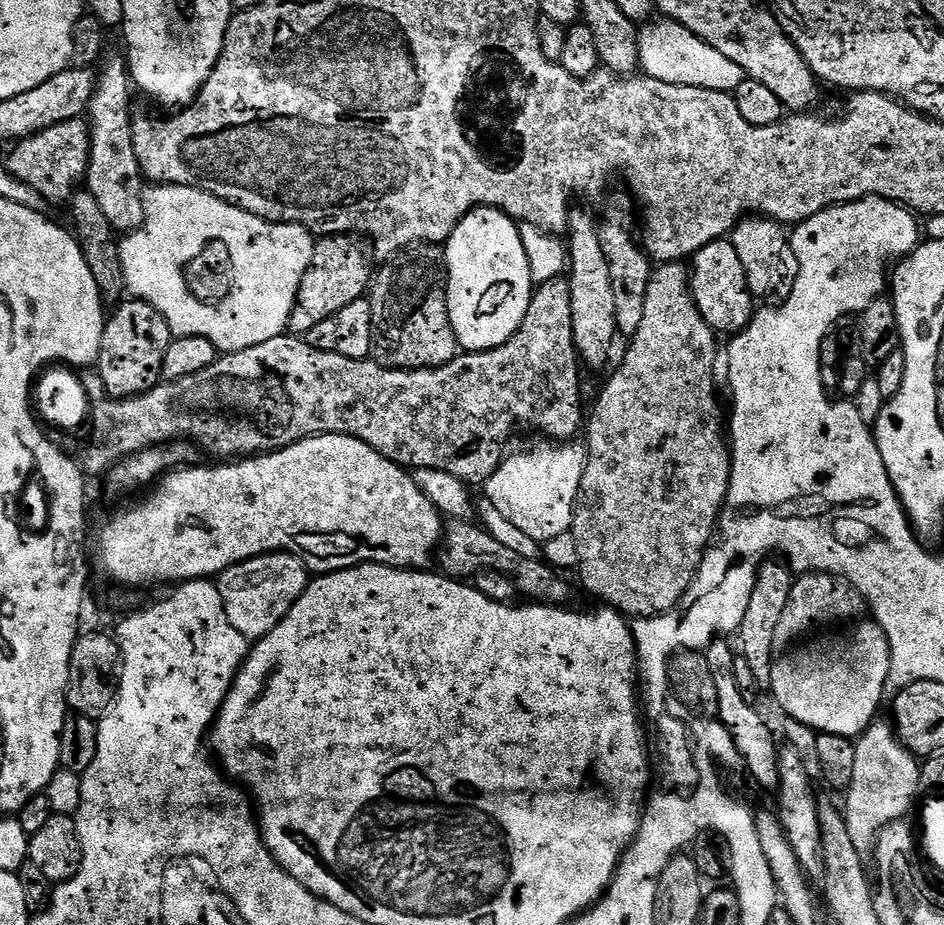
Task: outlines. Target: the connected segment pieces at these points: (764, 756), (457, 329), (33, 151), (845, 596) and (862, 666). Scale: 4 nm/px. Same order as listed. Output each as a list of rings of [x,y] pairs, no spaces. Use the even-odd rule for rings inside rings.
[[[717,638],[708,645],[706,655],[710,662],[710,670],[714,674],[714,686],[718,686],[718,719],[726,726],[730,738],[734,738],[734,746],[738,750],[743,767],[764,788],[779,789],[778,758],[781,745],[776,744],[776,736],[770,725],[764,721],[764,716],[755,707],[753,701],[747,700],[738,690],[738,678],[734,678],[734,662],[737,653],[727,644],[727,639]]]
[[[475,208],[467,212],[453,230],[444,248],[448,313],[456,343],[464,352],[485,352],[507,342],[522,326],[526,310],[532,301],[534,285],[526,250],[522,250],[520,224],[496,208]]]
[[[83,119],[58,122],[46,130],[25,136],[11,145],[6,171],[26,186],[33,188],[49,205],[72,199],[76,184],[88,174],[88,151],[90,150],[89,125]]]
[[[809,572],[801,575],[792,585],[786,610],[782,610],[778,634],[774,634],[774,646],[777,650],[791,649],[797,643],[795,640],[806,635],[811,628],[816,628],[819,624],[836,624],[839,620],[855,621],[865,615],[863,612],[866,612],[864,596],[850,581],[841,576],[833,576],[830,572]]]
[[[868,618],[860,623],[855,625],[856,640],[836,640],[833,644],[820,644],[817,648],[797,647],[773,663],[770,681],[772,696],[788,720],[797,720],[817,734],[825,732],[856,738],[877,719],[876,711],[884,696],[884,683],[887,685],[890,680],[890,642],[875,619]]]

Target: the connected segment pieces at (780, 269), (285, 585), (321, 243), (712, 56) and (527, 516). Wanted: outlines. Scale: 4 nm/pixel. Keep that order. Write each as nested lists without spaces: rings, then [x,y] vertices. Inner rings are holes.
[[[752,214],[741,220],[732,229],[730,239],[734,250],[738,250],[738,259],[742,262],[742,270],[746,270],[748,289],[752,291],[753,297],[788,297],[798,278],[798,262],[789,255],[790,236],[785,225],[781,224],[779,220],[769,220],[766,216]]]
[[[268,552],[230,566],[215,581],[222,594],[226,618],[238,634],[250,642],[261,640],[290,610],[290,606],[304,593],[310,579],[309,569],[303,560],[288,552]]]
[[[352,234],[322,236],[316,240],[310,266],[306,266],[306,274],[302,274],[296,305],[288,319],[288,327],[295,335],[307,337],[308,332],[314,330],[314,326],[318,326],[318,322],[326,322],[326,318],[350,306],[350,302],[365,299],[372,283],[374,268],[373,265],[368,265],[369,253],[364,253],[359,243],[361,244],[361,241]]]
[[[659,19],[647,21],[637,33],[637,59],[645,75],[671,85],[698,86],[699,89],[731,93],[745,80],[742,68],[720,50],[686,30],[676,20]]]
[[[544,443],[548,444],[536,444],[529,452],[509,455],[486,482],[487,499],[492,500],[498,511],[513,526],[518,526],[518,530],[541,542],[572,531],[572,512],[576,508],[586,463],[583,443]]]

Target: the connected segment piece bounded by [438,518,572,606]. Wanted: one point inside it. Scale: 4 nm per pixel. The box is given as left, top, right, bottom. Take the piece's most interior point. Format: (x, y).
(465, 548)

